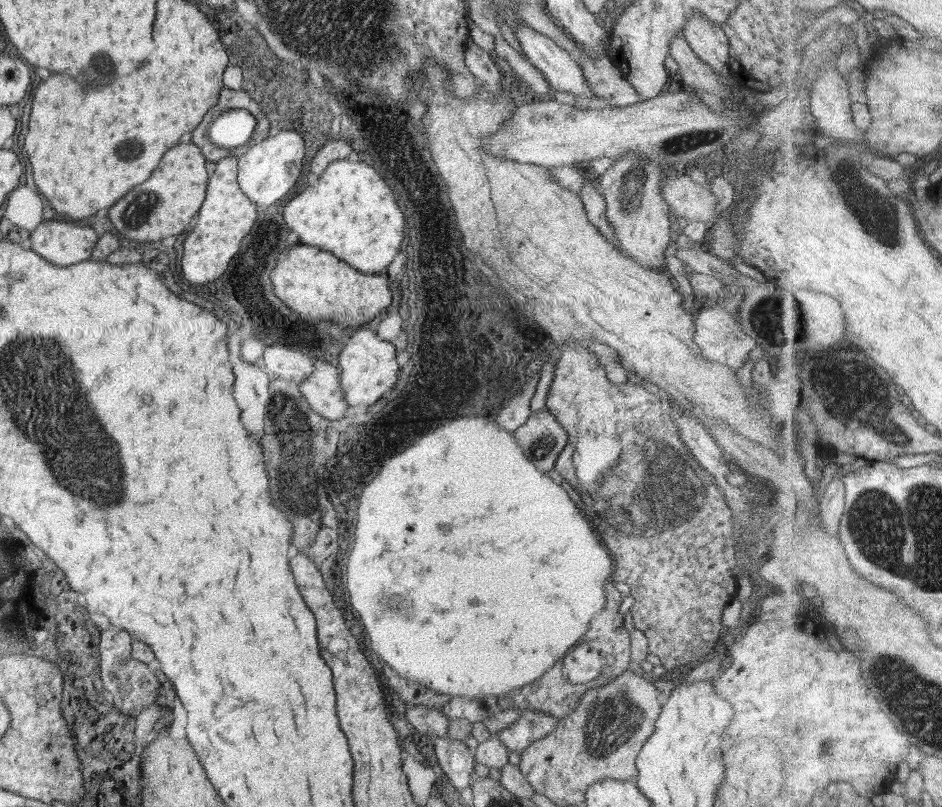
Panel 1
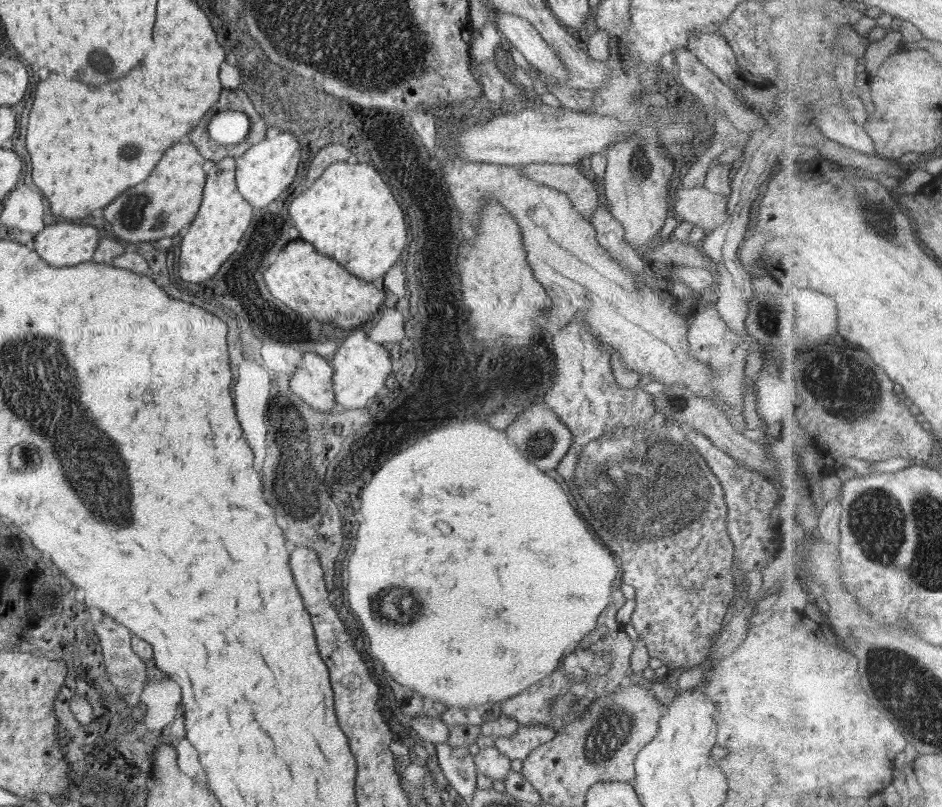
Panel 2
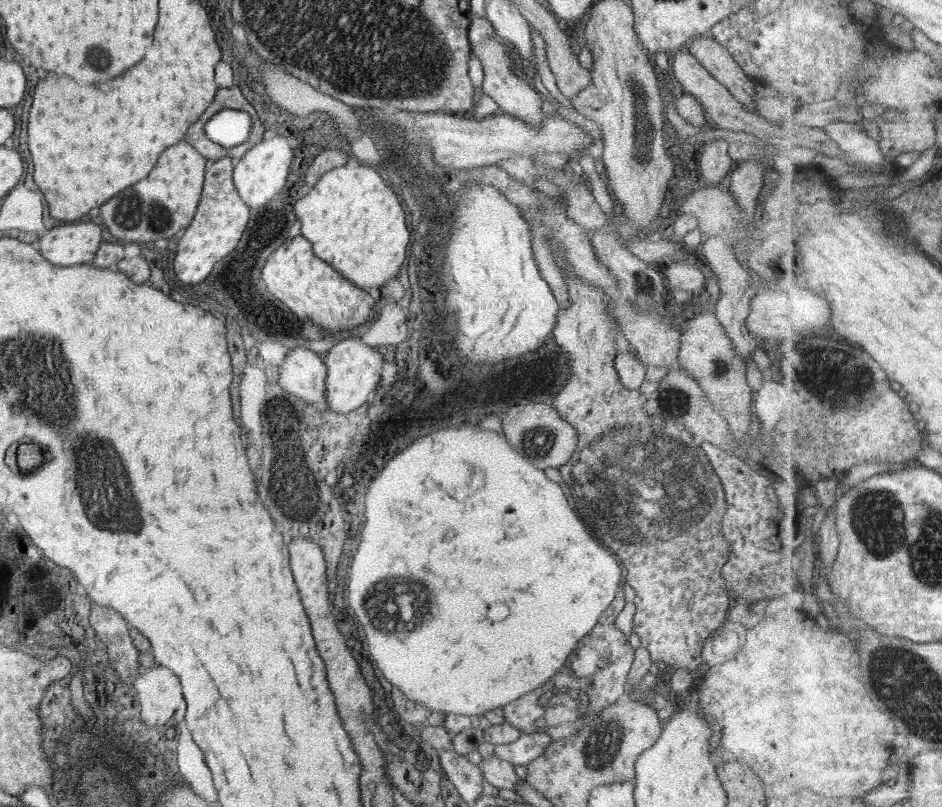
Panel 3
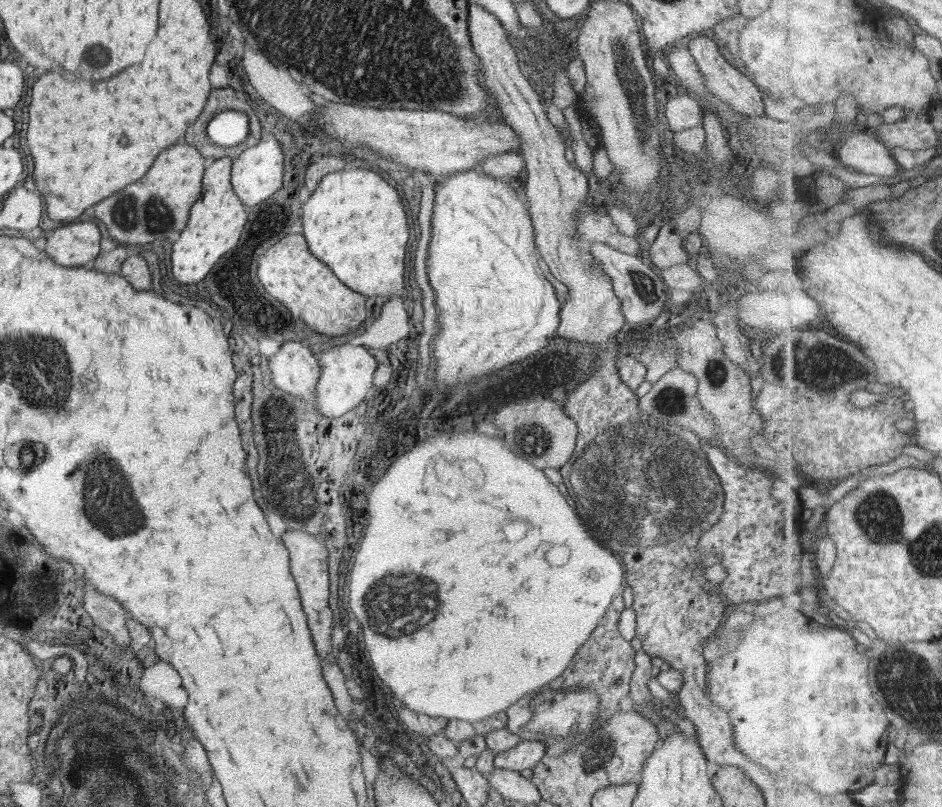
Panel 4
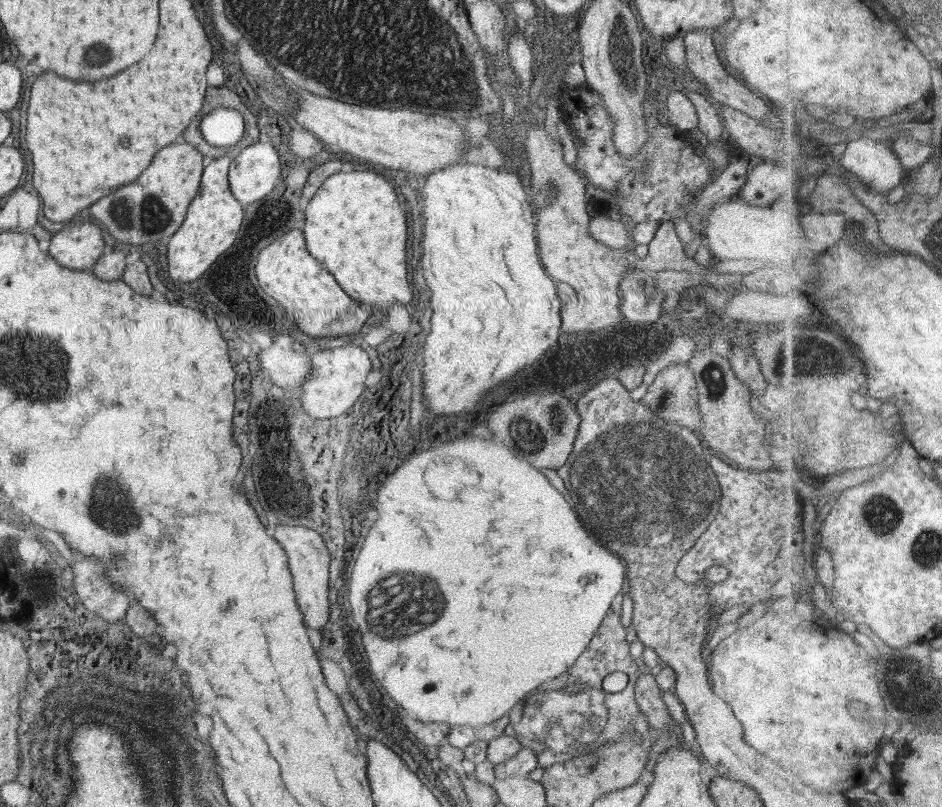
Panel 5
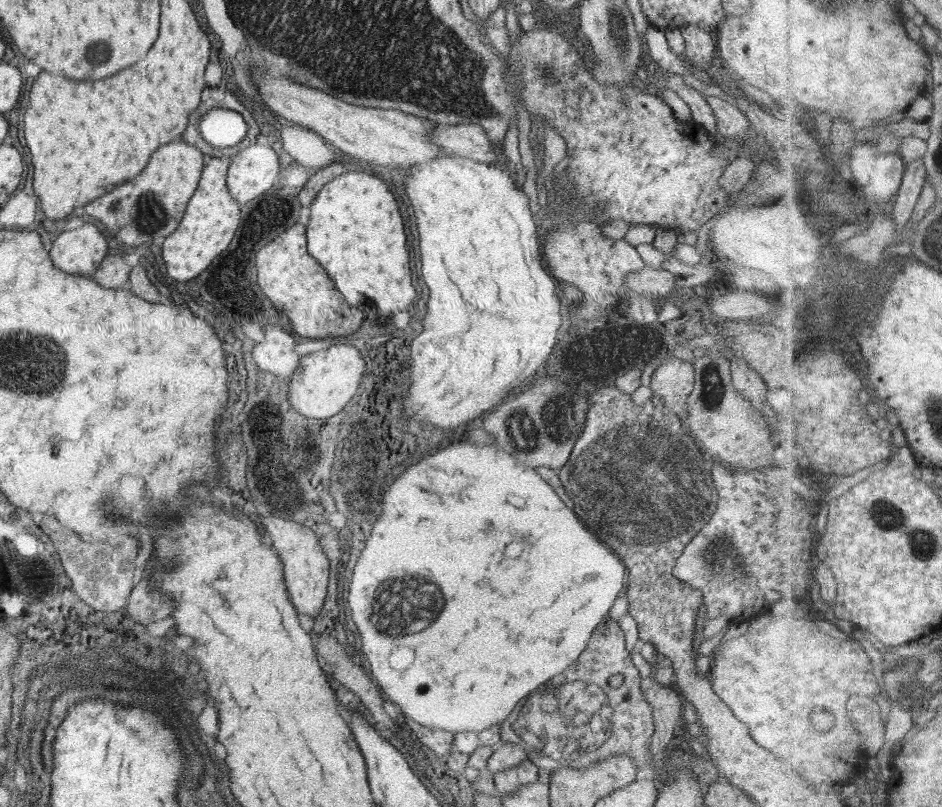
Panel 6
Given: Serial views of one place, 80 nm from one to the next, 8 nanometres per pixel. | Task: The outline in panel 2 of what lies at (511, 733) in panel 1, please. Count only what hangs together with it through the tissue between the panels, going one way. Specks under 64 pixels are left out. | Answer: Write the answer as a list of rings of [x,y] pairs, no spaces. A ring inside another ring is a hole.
[[[518,725],[513,735],[494,740],[494,747],[509,760],[523,760],[536,746],[551,740],[551,725]]]

